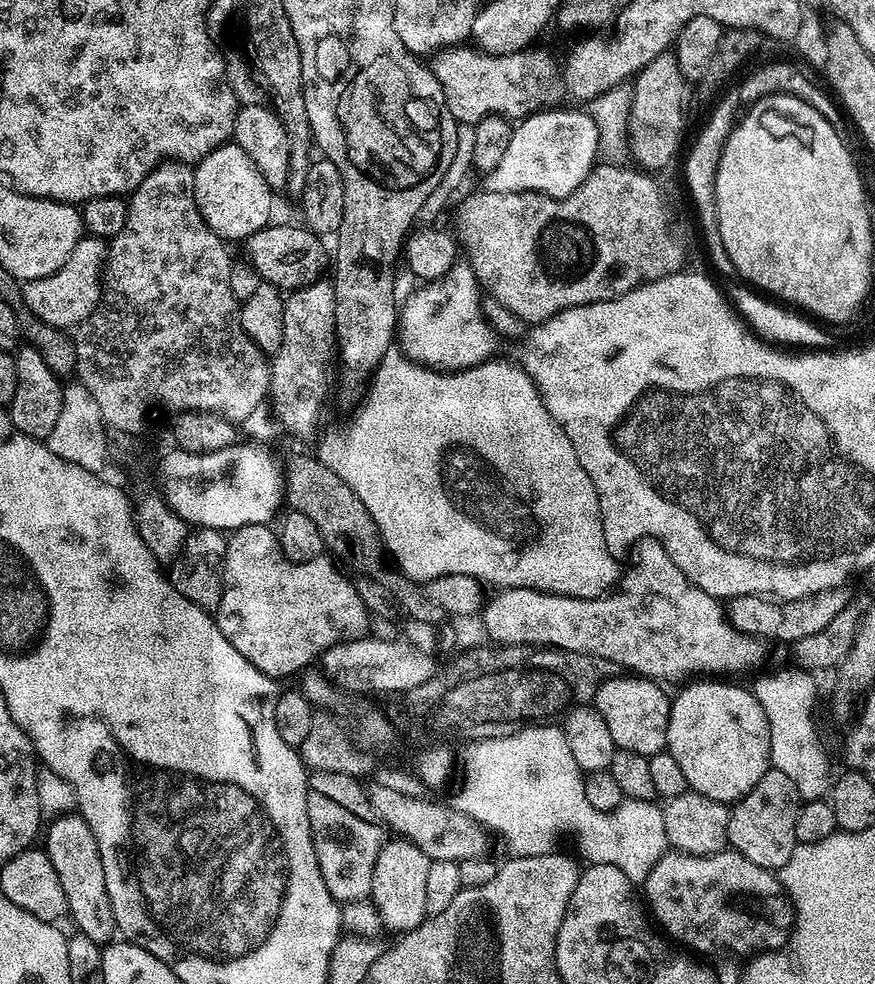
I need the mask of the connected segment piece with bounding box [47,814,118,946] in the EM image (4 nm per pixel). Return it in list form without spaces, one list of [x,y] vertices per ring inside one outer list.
[[[61,816],[64,817],[58,819],[48,832],[47,847],[66,890],[70,916],[76,919],[77,926],[85,932],[89,941],[99,946],[107,945],[115,937],[112,935],[117,935],[118,929],[114,918],[114,906],[106,890],[106,870],[104,859],[100,856],[100,847],[83,816]]]

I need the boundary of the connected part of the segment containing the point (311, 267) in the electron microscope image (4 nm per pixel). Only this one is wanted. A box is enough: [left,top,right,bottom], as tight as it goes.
[247,223,325,290]

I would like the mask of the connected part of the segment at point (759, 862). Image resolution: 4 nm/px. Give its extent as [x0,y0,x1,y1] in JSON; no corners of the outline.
[728,767,802,870]

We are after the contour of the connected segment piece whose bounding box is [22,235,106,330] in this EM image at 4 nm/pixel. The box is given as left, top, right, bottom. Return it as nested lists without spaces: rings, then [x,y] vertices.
[[[85,235],[66,258],[66,262],[54,274],[29,280],[23,285],[24,308],[42,322],[55,328],[75,329],[95,310],[102,295],[102,280],[98,270],[103,269],[106,259],[106,244],[103,239]]]

